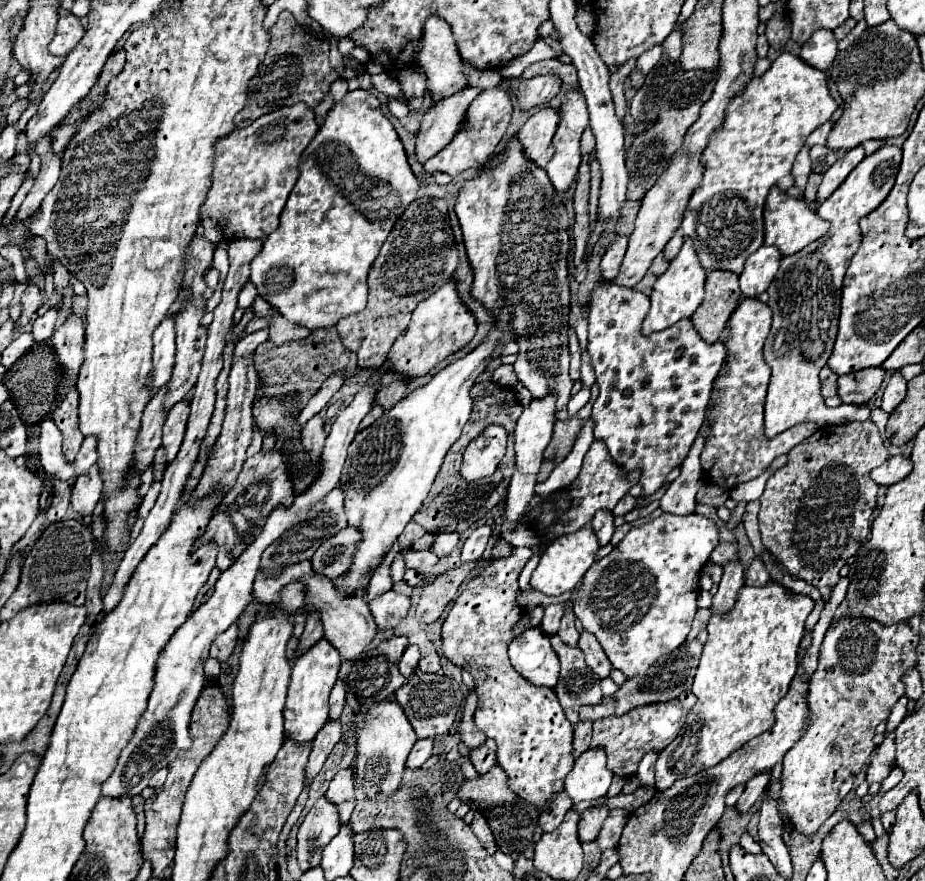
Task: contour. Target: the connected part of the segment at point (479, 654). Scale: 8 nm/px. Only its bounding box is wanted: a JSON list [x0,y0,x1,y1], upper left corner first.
[442,548,574,808]

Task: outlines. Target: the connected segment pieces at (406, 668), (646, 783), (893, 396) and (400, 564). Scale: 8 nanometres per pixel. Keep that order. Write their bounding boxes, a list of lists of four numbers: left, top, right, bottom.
[[398,644,420,678],[636,752,658,788],[882,372,906,412],[391,553,406,583]]

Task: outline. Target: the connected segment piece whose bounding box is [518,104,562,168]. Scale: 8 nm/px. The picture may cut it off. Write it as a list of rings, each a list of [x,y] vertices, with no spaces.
[[[544,104],[532,112],[532,116],[526,120],[522,130],[518,132],[524,152],[540,168],[544,168],[546,162],[550,160],[550,156],[554,154],[552,138],[556,134],[560,116],[562,116],[560,108],[552,108],[552,106]]]

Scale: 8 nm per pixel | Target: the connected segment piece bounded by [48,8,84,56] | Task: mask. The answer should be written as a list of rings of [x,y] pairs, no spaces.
[[[62,8],[62,16],[58,16],[56,34],[48,44],[48,50],[54,56],[66,56],[66,52],[70,52],[70,48],[74,48],[74,44],[78,44],[82,36],[84,36],[84,26],[80,18],[76,18],[70,10]]]

